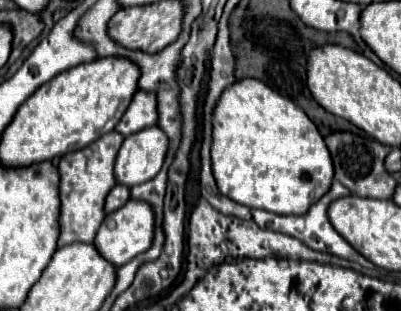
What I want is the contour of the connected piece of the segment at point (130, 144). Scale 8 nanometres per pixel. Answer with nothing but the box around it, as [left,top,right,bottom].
[114,126,168,188]

